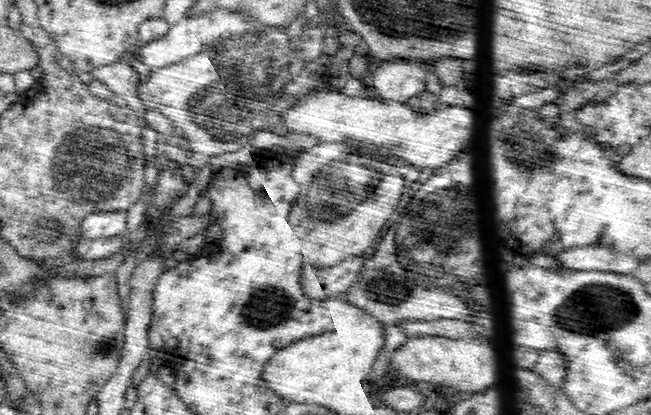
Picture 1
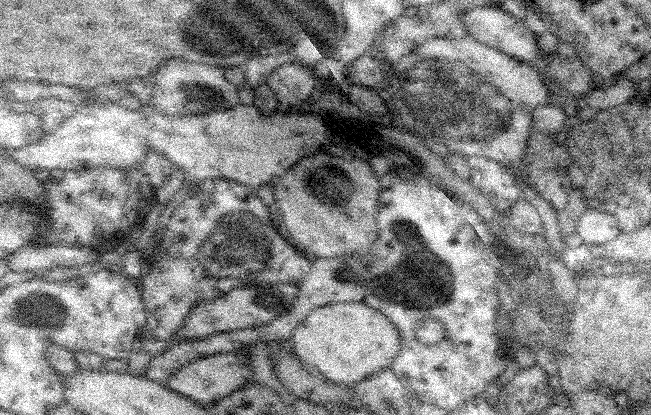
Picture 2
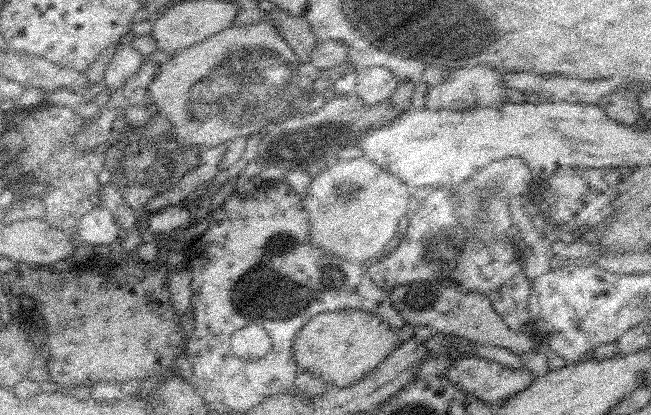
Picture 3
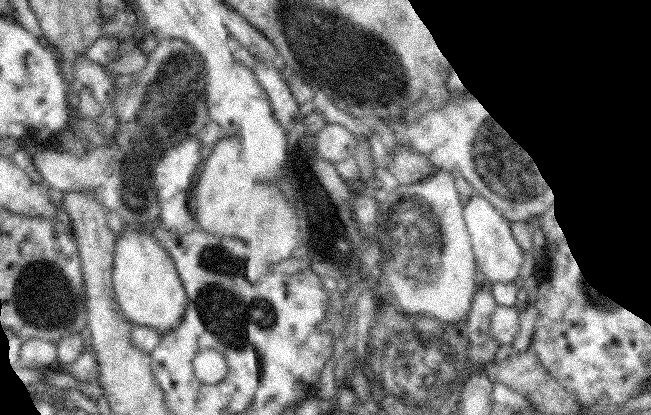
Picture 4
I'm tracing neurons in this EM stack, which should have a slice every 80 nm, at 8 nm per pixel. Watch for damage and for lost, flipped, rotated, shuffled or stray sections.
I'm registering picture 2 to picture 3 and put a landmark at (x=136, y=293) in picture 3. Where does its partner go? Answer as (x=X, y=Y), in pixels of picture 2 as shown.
(x=558, y=295)

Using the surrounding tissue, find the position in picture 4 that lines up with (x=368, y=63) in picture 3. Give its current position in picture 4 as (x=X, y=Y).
(x=354, y=140)

